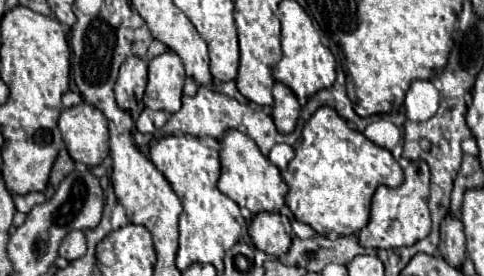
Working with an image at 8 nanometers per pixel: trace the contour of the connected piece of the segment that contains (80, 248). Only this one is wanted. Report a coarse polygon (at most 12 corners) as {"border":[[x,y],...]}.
{"border":[[79,230],[67,234],[59,248],[65,260],[85,254],[85,234]]}

